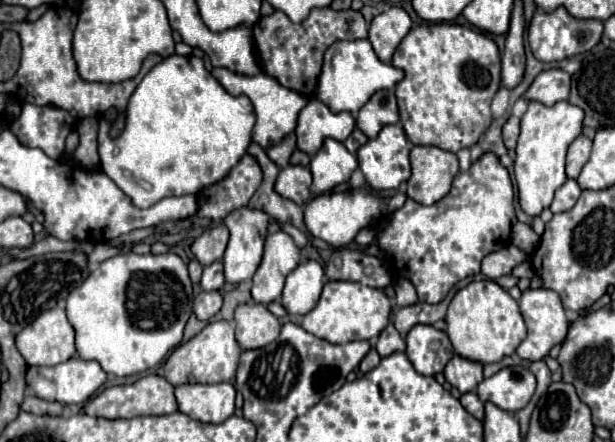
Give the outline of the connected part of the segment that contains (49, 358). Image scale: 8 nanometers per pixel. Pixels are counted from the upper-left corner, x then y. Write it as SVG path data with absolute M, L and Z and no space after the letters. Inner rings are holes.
M49 309L17 333L17 349L27 365L57 365L75 355L75 331L63 309Z

